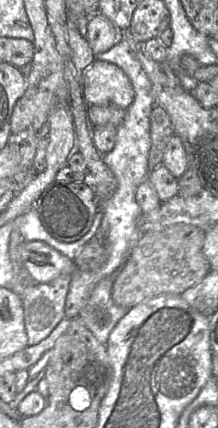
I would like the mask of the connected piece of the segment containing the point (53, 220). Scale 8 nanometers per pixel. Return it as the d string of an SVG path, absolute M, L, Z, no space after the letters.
M55 180L40 195L33 208L44 228L56 239L73 242L90 229L99 205L92 186L86 181L60 182Z

